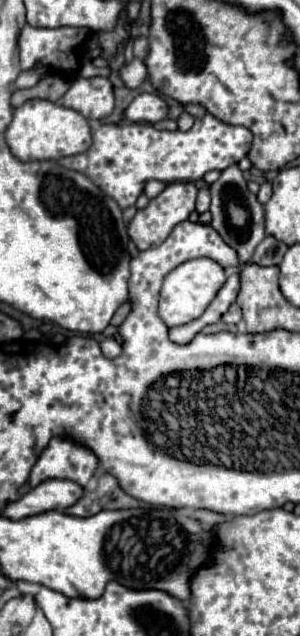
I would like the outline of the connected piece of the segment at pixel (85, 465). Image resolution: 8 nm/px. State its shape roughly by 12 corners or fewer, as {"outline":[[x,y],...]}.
{"outline":[[55,437],[31,469],[29,485],[71,479],[85,487],[93,451]]}

